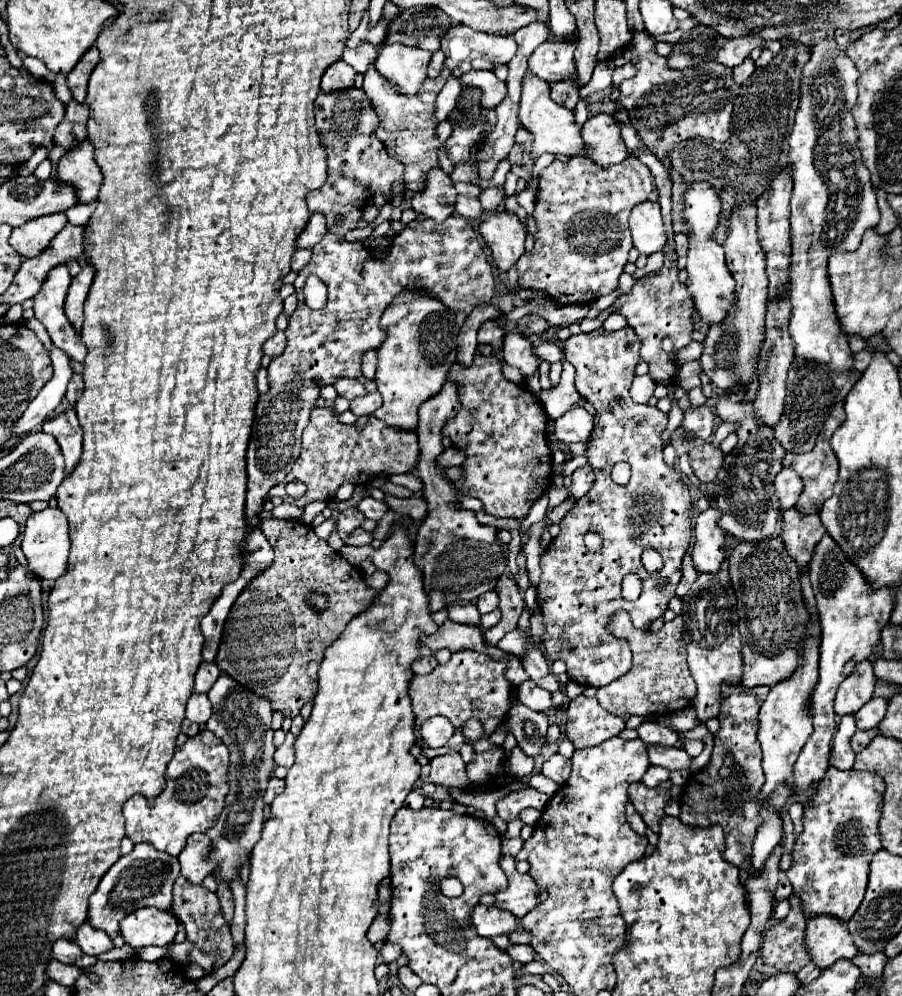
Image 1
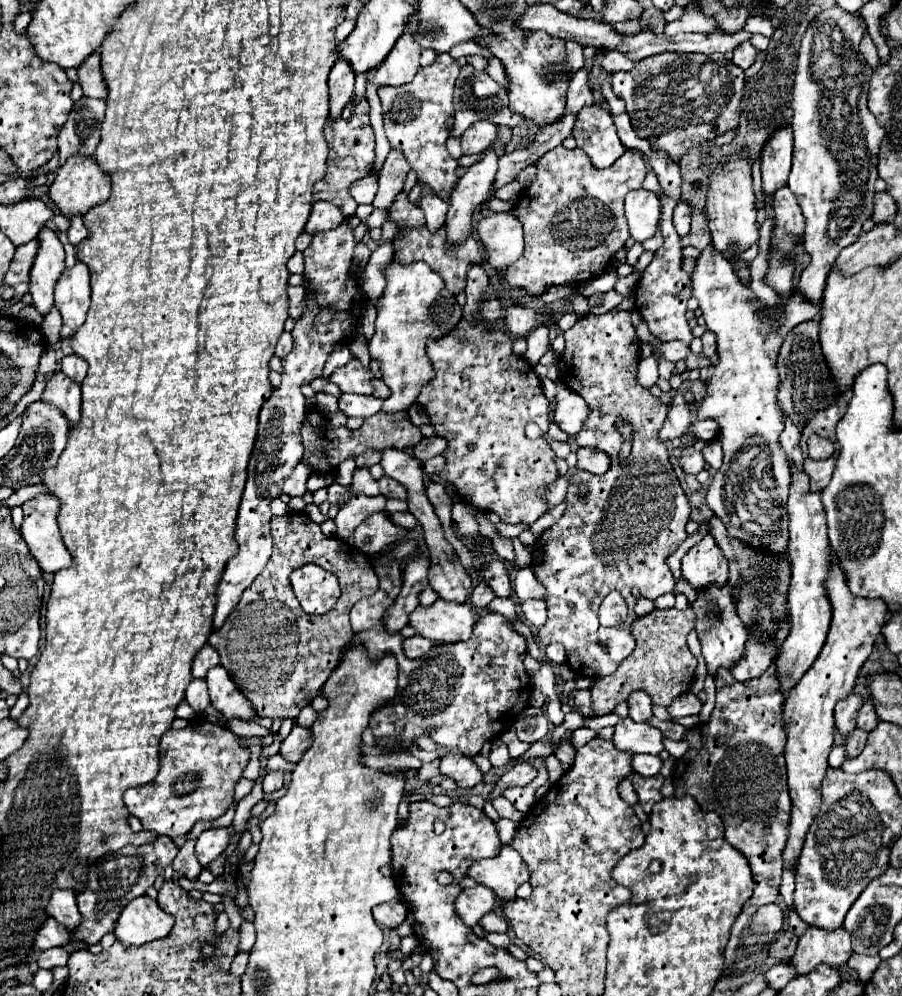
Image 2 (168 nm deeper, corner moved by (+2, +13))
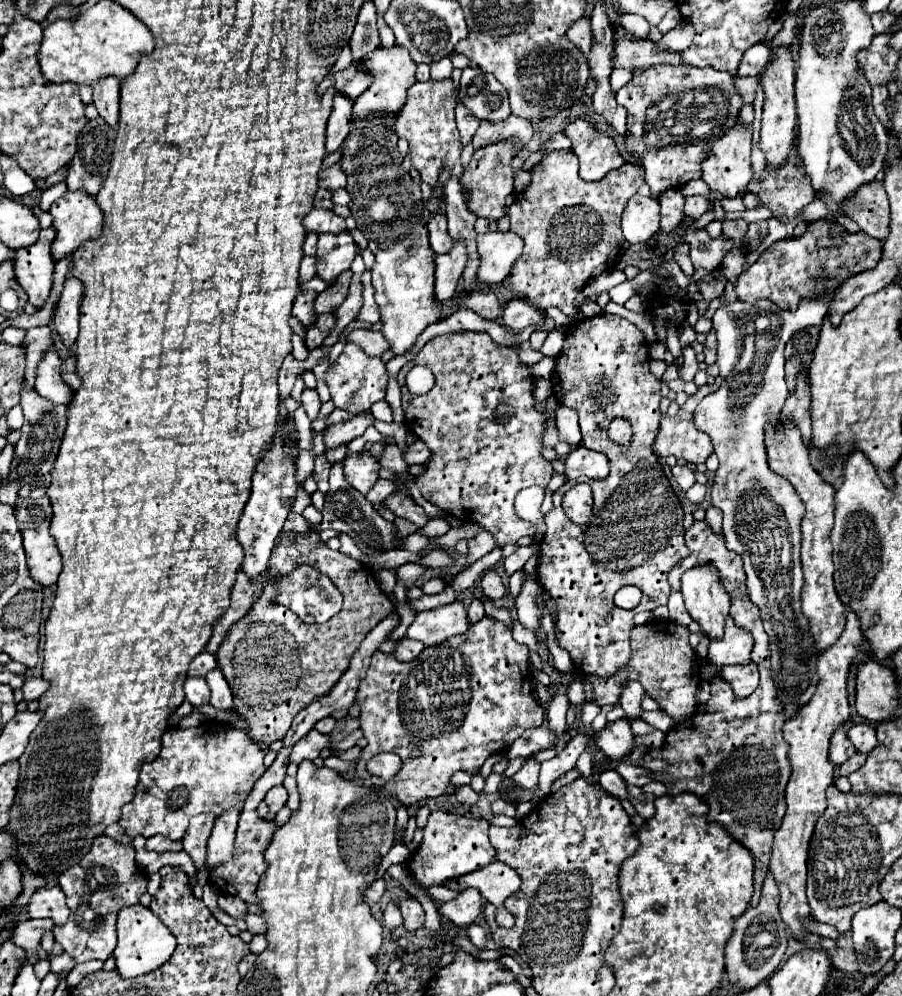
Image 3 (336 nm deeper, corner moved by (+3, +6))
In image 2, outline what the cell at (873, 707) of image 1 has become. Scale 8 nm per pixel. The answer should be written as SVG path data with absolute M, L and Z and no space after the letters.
M866 700L864 706L862 706L860 712L858 712L856 728L866 730L866 732L872 732L872 730L876 728L876 724L878 724L878 716L876 716L876 712L874 712L874 708L872 708L872 700Z

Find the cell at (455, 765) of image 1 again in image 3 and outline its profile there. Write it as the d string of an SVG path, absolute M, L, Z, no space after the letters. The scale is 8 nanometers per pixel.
M461 785L461 787L455 787L455 799L459 801L459 803L463 803L463 805L475 805L477 803L477 799L479 799L479 795L471 789L471 785Z

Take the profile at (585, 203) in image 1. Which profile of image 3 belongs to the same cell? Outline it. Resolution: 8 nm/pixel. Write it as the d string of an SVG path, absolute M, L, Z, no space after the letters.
M551 151L531 175L531 185L509 207L511 231L525 241L509 285L515 297L523 297L541 311L553 305L565 315L573 315L577 313L573 299L589 279L615 267L625 241L621 235L621 213L625 203L645 183L645 173L637 163L625 163L605 175L605 179L587 183L579 177L573 151Z

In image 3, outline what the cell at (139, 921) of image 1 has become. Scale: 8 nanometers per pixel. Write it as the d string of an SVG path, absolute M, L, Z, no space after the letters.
M141 903L123 907L117 917L117 947L113 951L113 957L117 959L117 969L121 977L139 977L153 969L157 969L161 963L169 959L169 955L175 951L175 937L171 931L161 923L159 917L153 915L149 907L143 907Z

